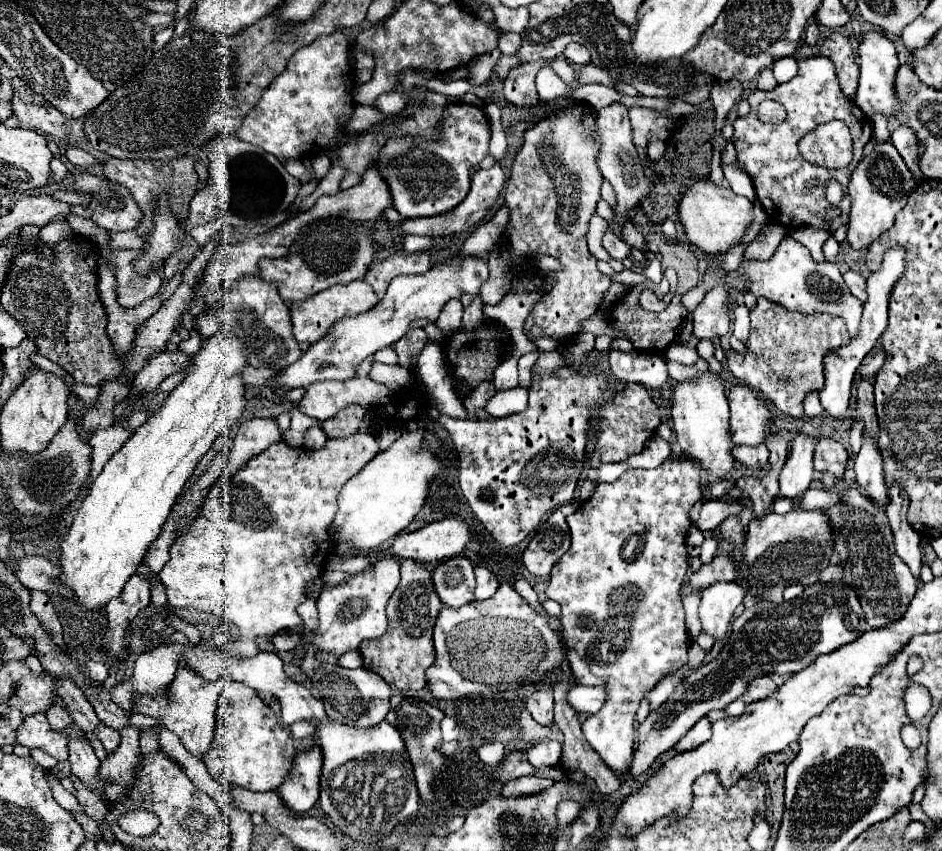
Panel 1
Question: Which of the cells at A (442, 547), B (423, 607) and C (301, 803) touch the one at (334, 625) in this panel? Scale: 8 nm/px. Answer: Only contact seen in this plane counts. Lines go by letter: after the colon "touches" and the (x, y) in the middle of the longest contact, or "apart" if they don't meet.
A: touches (393, 556)
B: touches (385, 609)
C: apart

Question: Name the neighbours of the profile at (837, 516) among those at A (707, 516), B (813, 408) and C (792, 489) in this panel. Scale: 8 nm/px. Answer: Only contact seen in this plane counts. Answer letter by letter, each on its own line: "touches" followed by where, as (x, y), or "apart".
A: apart
B: apart
C: apart

